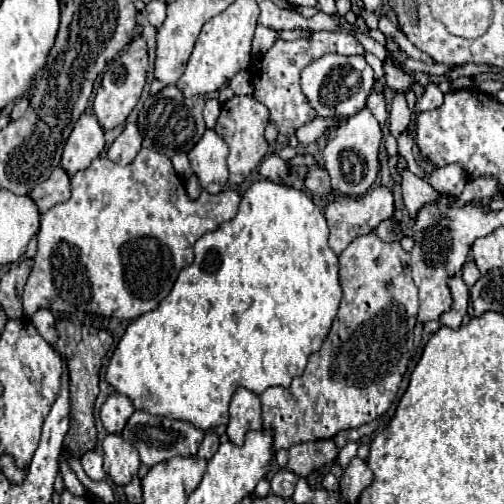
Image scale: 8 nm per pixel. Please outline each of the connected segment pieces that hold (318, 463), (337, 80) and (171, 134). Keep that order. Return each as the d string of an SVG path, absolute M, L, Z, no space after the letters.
M315 440L315 442L303 442L289 448L289 464L287 470L295 472L297 476L307 478L309 474L317 472L325 464L333 462L337 458L339 450L333 440Z
M325 54L309 62L301 70L301 90L319 118L337 118L337 116L351 118L361 106L365 106L365 98L369 96L371 86L373 86L373 70L363 60L363 56Z
M167 86L159 94L149 96L143 110L139 112L139 128L143 134L143 146L147 148L147 138L149 138L149 148L169 158L179 152L189 152L201 140L205 132L203 106L205 106L203 96L185 98L183 92L175 86Z

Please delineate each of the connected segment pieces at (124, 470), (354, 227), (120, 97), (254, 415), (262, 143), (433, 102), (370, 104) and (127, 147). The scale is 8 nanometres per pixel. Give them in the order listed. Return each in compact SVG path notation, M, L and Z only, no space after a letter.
M107 434L103 440L103 458L105 458L105 472L111 476L115 484L129 484L141 466L139 454L135 446L125 442L119 434Z
M373 186L363 196L343 196L343 194L335 196L331 202L325 204L325 218L331 230L331 236L329 236L331 250L335 254L341 254L351 244L351 240L373 232L383 220L389 220L393 216L393 210L395 210L393 194L387 186Z
M137 38L129 44L129 50L123 52L121 56L117 56L109 68L103 74L101 86L97 90L97 96L93 100L93 112L97 112L97 120L101 124L103 130L111 130L119 124L125 122L125 118L131 114L131 110L135 108L143 86L145 86L145 78L147 78L147 68L149 68L149 56L147 56L147 42L145 38Z
M239 388L233 394L231 406L229 406L229 424L227 424L227 436L233 444L243 446L245 434L249 430L261 430L261 402L259 396L251 390Z
M233 96L231 100L227 100L221 106L221 116L217 120L215 132L229 146L227 166L229 166L229 182L231 184L241 184L257 168L257 164L261 164L261 160L267 156L269 144L263 138L267 120L269 120L269 110L261 102L257 102L253 96Z
M429 84L425 88L425 94L419 98L417 106L415 106L415 114L411 118L415 118L419 112L425 112L425 110L435 110L443 104L443 92L437 88L437 84Z
M371 94L371 96L367 98L367 108L377 116L377 120L379 120L381 124L387 122L389 112L387 112L387 104L385 104L383 94Z
M129 122L125 130L119 134L119 138L111 144L107 150L107 158L117 164L129 164L141 150L141 134L135 122Z

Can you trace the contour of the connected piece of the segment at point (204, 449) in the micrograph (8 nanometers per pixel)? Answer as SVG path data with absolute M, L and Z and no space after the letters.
M205 432L205 438L203 438L201 446L199 446L197 456L209 460L217 452L217 448L219 448L219 436L215 432Z

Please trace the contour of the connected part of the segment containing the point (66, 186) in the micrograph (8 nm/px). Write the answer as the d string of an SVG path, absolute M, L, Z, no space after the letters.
M61 166L55 168L45 182L37 184L31 190L29 196L35 200L41 214L45 214L49 208L53 208L59 202L67 202L71 196L71 184L69 184L67 172Z

